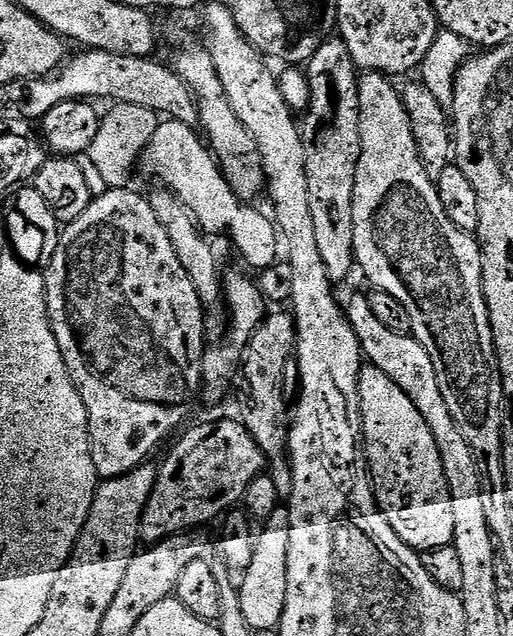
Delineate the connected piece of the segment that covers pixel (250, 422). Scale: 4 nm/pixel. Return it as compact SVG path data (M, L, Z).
M284 312L265 315L247 342L248 353L242 356L242 376L244 372L244 380L248 383L248 405L244 408L242 423L264 455L281 502L290 500L292 484L292 466L286 455L290 416L284 413L284 371L296 350L296 321Z

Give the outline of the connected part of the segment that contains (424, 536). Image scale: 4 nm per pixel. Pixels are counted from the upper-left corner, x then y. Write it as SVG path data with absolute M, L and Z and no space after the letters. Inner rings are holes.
M371 366L361 367L358 385L360 420L364 423L364 452L368 455L368 468L372 471L370 488L376 497L380 513L394 534L407 548L417 553L435 548L447 548L454 538L454 509L450 507L450 490L442 470L442 458L430 434L430 426L418 414L418 406L382 370Z

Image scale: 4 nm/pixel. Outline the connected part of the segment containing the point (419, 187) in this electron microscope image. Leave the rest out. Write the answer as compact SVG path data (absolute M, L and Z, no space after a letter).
M370 72L359 77L359 89L358 96L360 96L360 101L358 101L358 107L360 110L360 157L358 158L358 170L356 171L356 177L354 178L354 198L352 199L352 205L354 206L354 254L356 259L354 261L355 267L360 268L364 271L364 276L377 288L380 292L385 292L392 300L397 300L398 303L404 307L404 312L406 314L406 320L409 325L411 325L418 318L426 318L426 308L452 308L452 298L470 298L470 260L474 260L476 255L480 252L480 241L476 239L475 235L471 232L464 232L458 226L450 220L450 218L445 214L443 204L440 201L439 190L437 185L434 183L433 177L430 175L427 168L424 167L422 158L420 157L420 151L418 146L414 142L414 134L412 133L412 127L410 126L410 118L408 117L408 111L404 109L404 98L399 87L395 88L393 81L389 77L385 76L381 72Z

